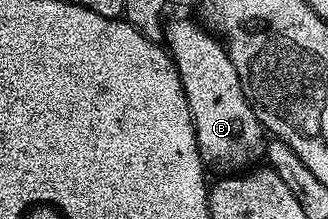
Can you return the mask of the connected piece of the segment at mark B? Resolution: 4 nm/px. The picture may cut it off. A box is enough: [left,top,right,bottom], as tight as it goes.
[164,19,264,173]

